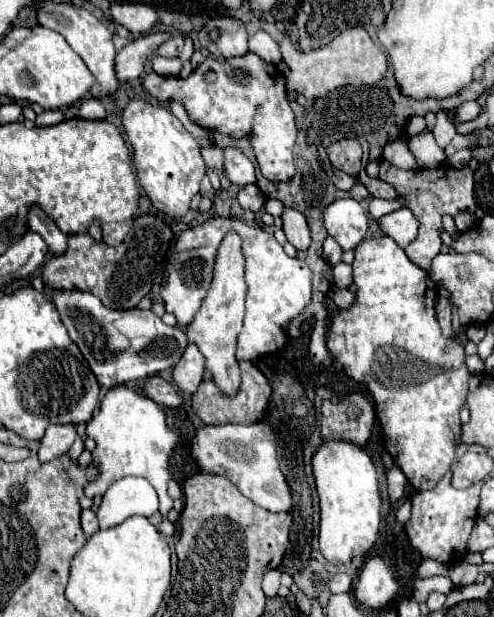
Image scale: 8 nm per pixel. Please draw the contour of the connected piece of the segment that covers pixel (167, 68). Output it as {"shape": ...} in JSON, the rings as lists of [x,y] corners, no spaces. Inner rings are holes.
{"shape":[[[186,40],[186,48],[182,50],[182,54],[180,54],[180,56],[176,56],[176,58],[162,58],[162,56],[154,56],[152,66],[154,66],[154,70],[156,70],[158,74],[162,74],[162,76],[178,76],[178,74],[180,74],[180,70],[182,70],[182,64],[184,64],[186,60],[190,60],[192,52],[194,52],[192,42],[190,42],[190,40]]]}

